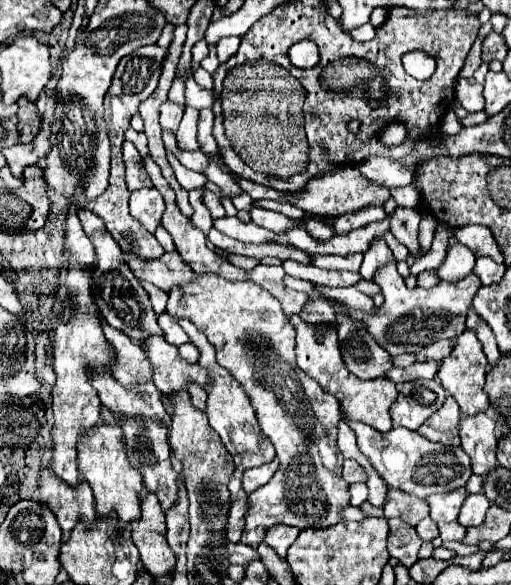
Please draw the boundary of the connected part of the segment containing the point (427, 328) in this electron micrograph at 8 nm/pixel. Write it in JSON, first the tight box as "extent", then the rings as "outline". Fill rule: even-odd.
{"extent":[334,263,480,355],"outline":[[[388,263],[386,267],[378,269],[378,277],[374,277],[376,283],[382,287],[384,293],[384,305],[380,309],[372,309],[370,313],[358,311],[352,307],[334,307],[334,311],[346,311],[354,321],[360,321],[370,335],[374,335],[376,343],[382,345],[390,355],[402,355],[402,353],[416,353],[424,345],[434,343],[434,339],[454,339],[458,337],[466,325],[466,313],[472,305],[472,299],[476,291],[480,289],[480,279],[476,275],[466,275],[464,279],[456,283],[438,281],[430,289],[406,289],[404,279],[396,271],[396,263]],[[402,349],[402,351],[394,351]]]}

